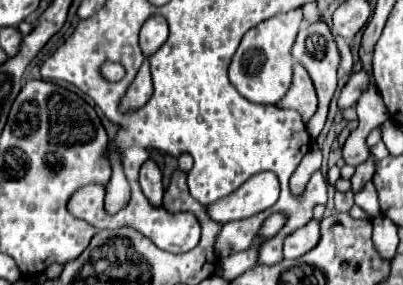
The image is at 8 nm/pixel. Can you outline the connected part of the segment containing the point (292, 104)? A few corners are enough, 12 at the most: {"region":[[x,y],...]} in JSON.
{"region":[[299,62],[293,84],[277,106],[297,110],[305,122],[317,110],[315,86]]}

